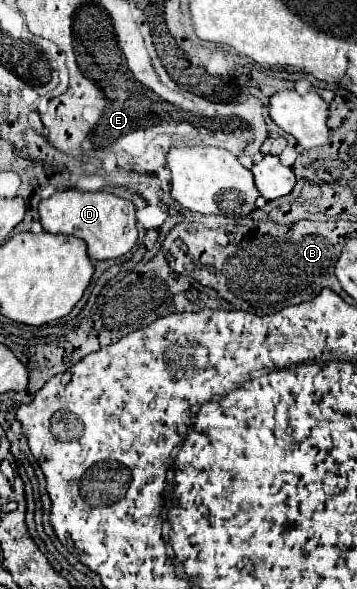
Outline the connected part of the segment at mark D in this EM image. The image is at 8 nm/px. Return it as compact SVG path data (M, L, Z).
M57 190L51 198L39 202L39 222L45 232L71 234L87 244L91 260L115 260L127 254L137 242L135 206L109 192Z

